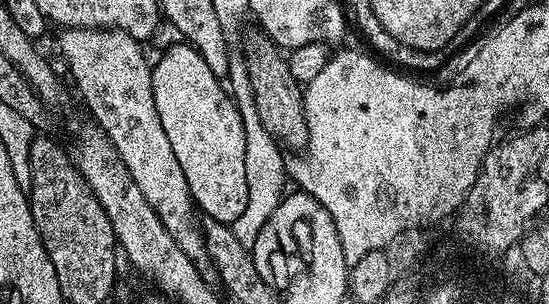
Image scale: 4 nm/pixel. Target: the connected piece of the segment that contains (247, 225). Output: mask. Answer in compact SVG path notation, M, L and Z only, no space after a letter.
M233 49L229 52L227 90L233 104L244 111L246 132L249 135L248 151L246 152L247 206L244 207L245 215L235 217L231 226L235 237L239 237L241 244L251 249L259 237L259 229L263 229L263 225L267 225L267 217L271 217L271 213L275 213L275 209L281 204L282 198L286 194L287 173L281 170L281 163L285 159L278 158L277 148L273 146L269 136L261 129L261 123L258 122L257 115L254 114L251 77L248 73L245 53L240 49Z

